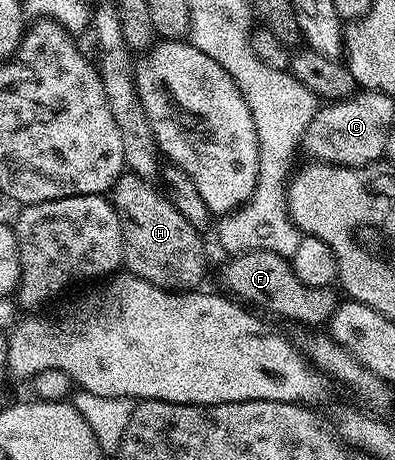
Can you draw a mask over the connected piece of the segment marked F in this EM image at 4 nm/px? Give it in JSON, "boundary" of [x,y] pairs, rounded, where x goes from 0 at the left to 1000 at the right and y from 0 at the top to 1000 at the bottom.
{"boundary":[[[641,543],[587,554],[577,565],[585,567],[565,591],[565,617],[577,626],[572,633],[597,654],[638,672],[656,674],[663,661],[676,661],[678,674],[691,685],[719,687],[727,696],[749,696],[757,704],[787,704],[777,709],[825,707],[848,680],[851,628],[772,622],[762,604],[752,604],[752,596],[737,583],[737,567],[724,557],[681,543]]]}

